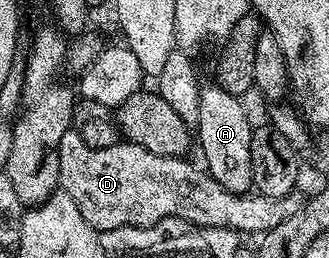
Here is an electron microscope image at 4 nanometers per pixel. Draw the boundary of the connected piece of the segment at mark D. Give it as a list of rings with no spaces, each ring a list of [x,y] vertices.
[[[70,129],[65,132],[65,136],[61,136],[59,184],[62,193],[71,197],[83,219],[94,230],[121,230],[124,226],[156,226],[166,218],[180,218],[198,226],[216,226],[233,230],[243,236],[262,236],[267,231],[277,228],[277,224],[285,224],[289,216],[299,211],[301,198],[298,198],[298,193],[292,192],[283,198],[265,196],[258,192],[234,194],[223,190],[221,184],[217,184],[217,180],[213,180],[206,169],[199,167],[198,170],[193,163],[187,161],[186,157],[157,156],[157,152],[149,152],[126,140],[120,140],[113,147],[98,150],[91,148],[75,130]]]

